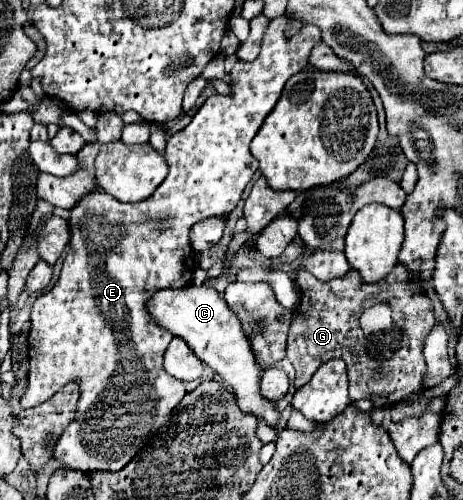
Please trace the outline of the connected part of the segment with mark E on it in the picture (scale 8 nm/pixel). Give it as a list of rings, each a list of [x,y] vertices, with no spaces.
[[[282,17],[272,19],[254,63],[238,59],[230,71],[232,81],[228,85],[232,91],[228,95],[210,95],[192,121],[166,141],[164,159],[170,165],[170,173],[148,199],[122,203],[96,185],[90,195],[82,197],[76,207],[70,209],[70,251],[62,263],[60,277],[56,285],[42,293],[32,305],[32,327],[28,333],[30,371],[24,393],[24,397],[32,397],[26,407],[40,405],[68,381],[78,379],[82,395],[76,419],[66,427],[54,449],[54,457],[62,465],[84,473],[120,471],[144,447],[152,433],[170,419],[174,407],[186,395],[184,381],[162,369],[162,357],[172,335],[150,319],[144,307],[144,301],[148,299],[146,293],[162,287],[190,285],[194,273],[192,247],[188,241],[190,227],[200,219],[222,217],[236,207],[246,183],[258,169],[258,161],[248,151],[252,137],[276,105],[284,83],[308,65],[308,55],[320,41],[322,33],[314,25],[304,25],[294,37],[284,37]]]

